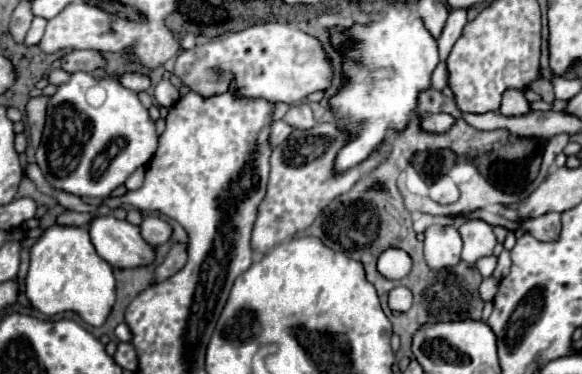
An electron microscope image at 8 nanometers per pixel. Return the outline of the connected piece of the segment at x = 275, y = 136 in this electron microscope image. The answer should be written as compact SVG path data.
M276 120L276 122L270 126L270 138L268 138L270 146L276 148L282 140L286 140L286 136L290 136L290 132L292 132L290 124L286 124L284 120Z

